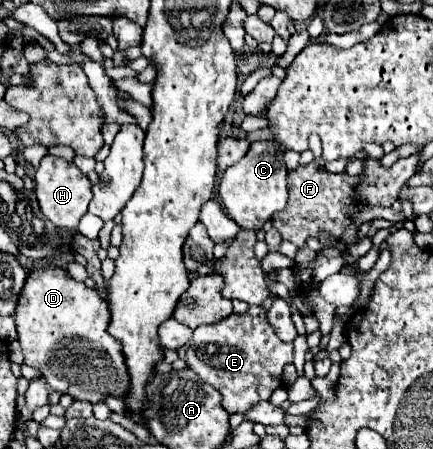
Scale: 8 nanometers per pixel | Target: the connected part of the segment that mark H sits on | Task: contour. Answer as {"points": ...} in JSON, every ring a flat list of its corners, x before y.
{"points":[[46,155,36,169,34,181,36,181,34,193,44,217,50,219,60,229,76,229,82,215,88,211,88,203,92,199,92,191,90,191,92,185,88,177,74,163,68,163,60,157]]}

